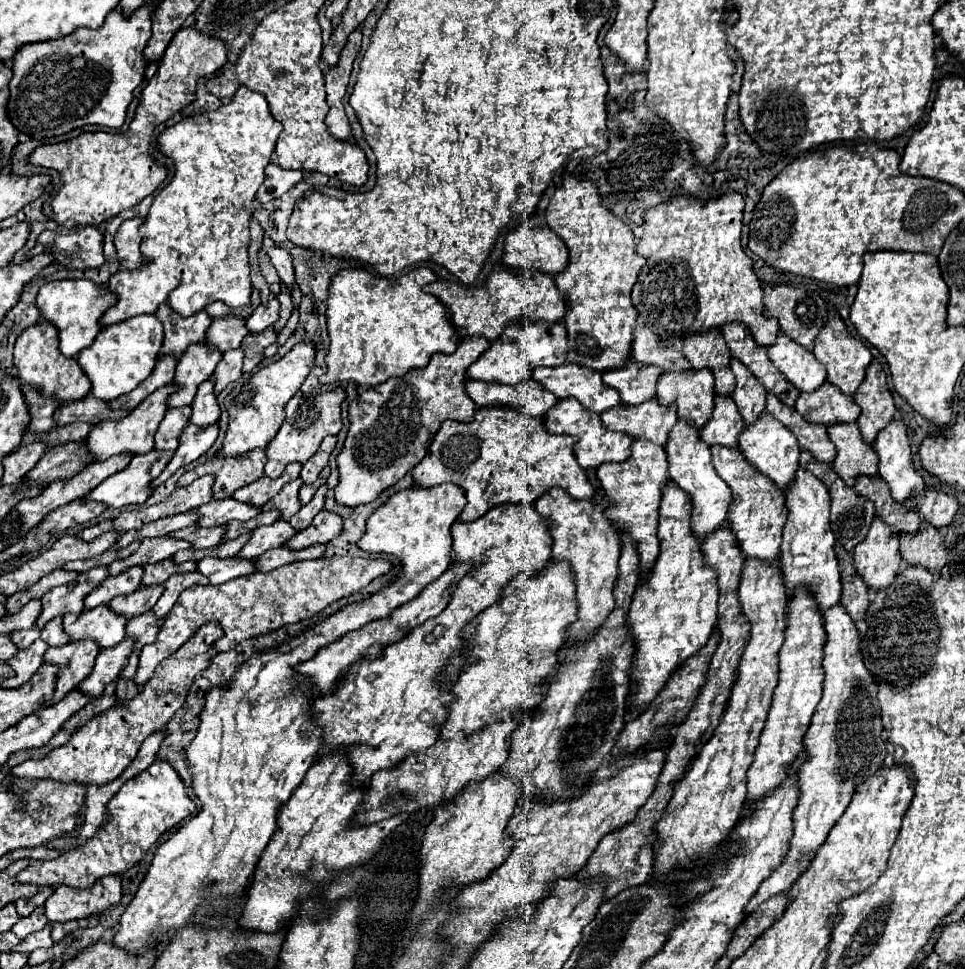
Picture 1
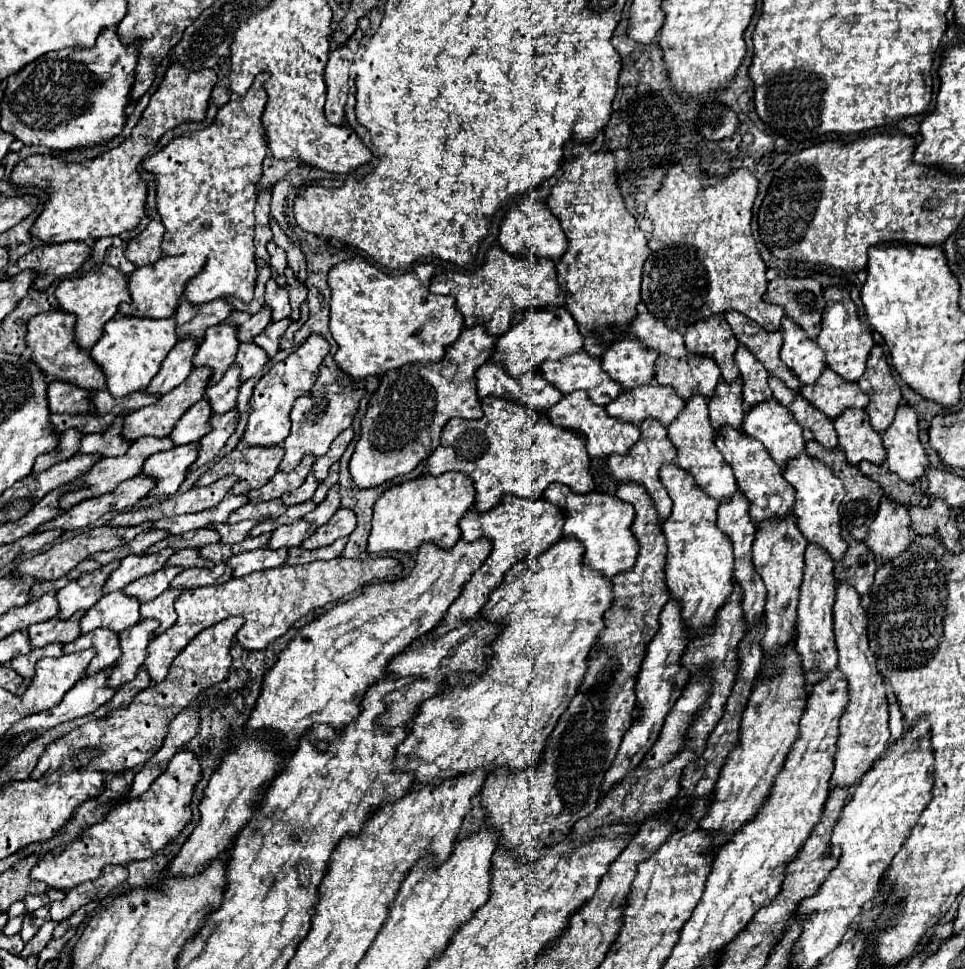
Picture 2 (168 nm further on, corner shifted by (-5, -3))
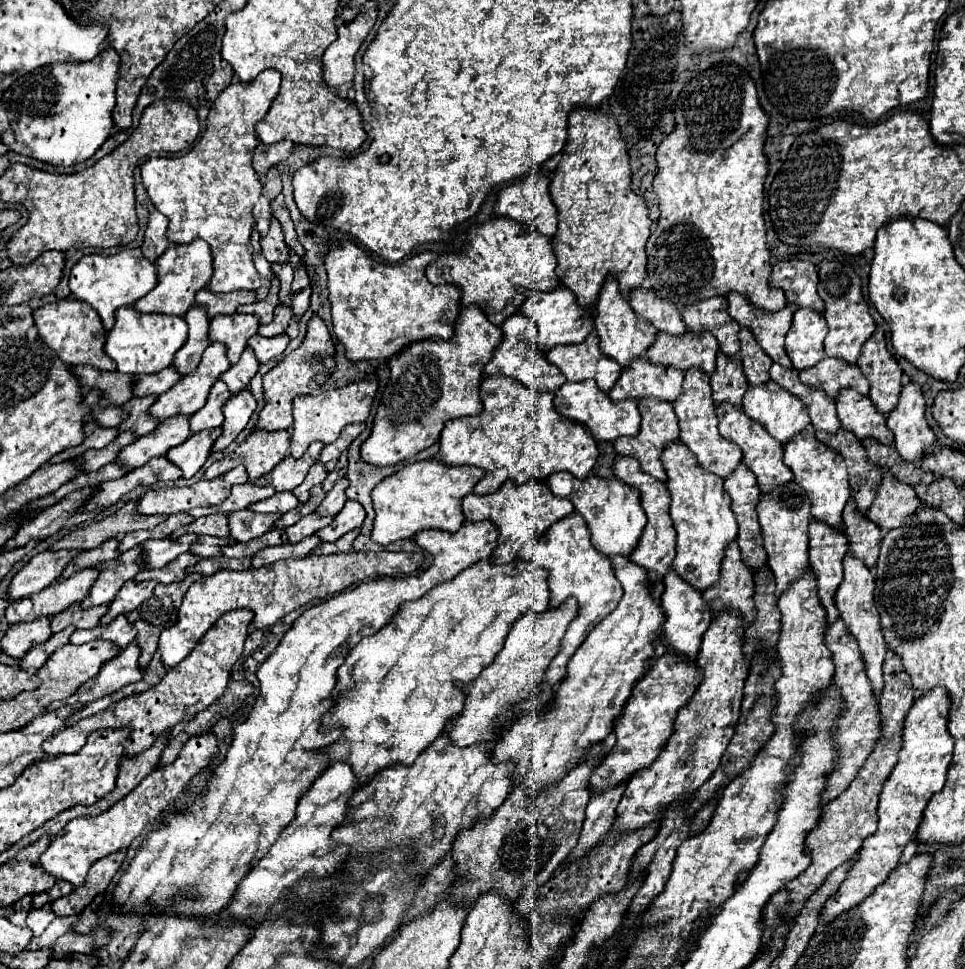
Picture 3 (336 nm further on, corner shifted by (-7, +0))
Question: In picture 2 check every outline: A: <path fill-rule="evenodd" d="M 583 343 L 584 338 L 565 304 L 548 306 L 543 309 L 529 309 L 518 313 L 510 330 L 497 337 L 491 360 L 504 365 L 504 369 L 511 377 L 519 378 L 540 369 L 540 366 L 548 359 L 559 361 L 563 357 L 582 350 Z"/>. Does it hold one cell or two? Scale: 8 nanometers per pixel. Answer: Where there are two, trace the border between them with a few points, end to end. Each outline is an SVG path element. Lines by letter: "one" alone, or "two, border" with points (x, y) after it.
A: one

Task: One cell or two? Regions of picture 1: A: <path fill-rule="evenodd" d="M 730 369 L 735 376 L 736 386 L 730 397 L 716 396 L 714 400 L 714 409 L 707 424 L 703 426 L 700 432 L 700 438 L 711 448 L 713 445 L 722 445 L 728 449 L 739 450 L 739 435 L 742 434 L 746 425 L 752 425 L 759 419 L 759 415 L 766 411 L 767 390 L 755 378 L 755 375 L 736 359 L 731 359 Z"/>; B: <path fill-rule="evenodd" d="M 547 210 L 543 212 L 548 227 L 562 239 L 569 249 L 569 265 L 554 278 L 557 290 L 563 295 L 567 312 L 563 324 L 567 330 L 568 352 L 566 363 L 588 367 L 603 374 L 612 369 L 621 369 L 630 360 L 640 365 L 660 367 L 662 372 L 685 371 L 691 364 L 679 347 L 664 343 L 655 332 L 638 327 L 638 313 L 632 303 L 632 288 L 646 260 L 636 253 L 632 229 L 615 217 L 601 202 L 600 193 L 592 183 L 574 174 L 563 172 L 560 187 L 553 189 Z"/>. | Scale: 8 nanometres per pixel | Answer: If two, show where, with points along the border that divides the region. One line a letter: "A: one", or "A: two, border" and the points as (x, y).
A: two, border (731, 396), (736, 409), (746, 424)
B: two, border (637, 326), (632, 333), (631, 359)

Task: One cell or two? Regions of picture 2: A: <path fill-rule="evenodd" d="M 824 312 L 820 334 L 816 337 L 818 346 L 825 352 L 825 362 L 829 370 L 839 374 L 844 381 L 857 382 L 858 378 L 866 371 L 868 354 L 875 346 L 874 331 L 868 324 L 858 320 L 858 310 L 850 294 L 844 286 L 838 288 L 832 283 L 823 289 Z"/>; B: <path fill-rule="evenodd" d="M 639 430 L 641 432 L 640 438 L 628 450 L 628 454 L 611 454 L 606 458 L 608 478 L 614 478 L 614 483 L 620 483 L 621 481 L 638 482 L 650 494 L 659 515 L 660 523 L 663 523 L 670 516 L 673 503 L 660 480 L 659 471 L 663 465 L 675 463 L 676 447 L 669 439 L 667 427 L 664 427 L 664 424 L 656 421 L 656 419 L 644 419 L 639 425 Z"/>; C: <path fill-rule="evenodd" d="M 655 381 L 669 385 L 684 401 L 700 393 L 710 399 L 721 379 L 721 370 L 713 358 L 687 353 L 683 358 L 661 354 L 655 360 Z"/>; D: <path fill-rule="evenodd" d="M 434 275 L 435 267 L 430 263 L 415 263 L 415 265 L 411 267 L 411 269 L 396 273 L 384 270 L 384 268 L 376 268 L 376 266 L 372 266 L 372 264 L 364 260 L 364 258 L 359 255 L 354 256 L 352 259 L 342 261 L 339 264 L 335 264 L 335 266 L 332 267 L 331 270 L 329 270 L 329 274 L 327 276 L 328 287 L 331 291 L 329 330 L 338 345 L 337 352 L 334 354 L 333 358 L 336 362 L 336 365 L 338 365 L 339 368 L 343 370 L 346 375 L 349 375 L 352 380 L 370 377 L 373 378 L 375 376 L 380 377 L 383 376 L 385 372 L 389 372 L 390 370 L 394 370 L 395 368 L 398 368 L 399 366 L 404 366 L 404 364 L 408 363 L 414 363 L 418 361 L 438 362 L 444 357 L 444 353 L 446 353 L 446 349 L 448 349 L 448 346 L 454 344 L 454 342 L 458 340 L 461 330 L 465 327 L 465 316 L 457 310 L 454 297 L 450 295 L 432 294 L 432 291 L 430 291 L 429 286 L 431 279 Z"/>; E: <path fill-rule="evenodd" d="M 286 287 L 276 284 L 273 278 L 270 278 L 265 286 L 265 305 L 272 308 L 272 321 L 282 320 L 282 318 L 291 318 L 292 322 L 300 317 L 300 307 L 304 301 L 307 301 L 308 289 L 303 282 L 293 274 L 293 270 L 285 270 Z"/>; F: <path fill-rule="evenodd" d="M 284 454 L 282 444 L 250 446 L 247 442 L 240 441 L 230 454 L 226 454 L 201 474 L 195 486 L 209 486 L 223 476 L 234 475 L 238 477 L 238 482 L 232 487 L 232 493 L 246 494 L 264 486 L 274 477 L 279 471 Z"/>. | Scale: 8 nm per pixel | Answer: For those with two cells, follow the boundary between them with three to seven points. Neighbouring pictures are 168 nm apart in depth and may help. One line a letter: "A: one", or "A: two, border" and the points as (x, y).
A: one
B: one
C: one
D: one
E: two, border (286, 287), (290, 307), (289, 316)
F: one

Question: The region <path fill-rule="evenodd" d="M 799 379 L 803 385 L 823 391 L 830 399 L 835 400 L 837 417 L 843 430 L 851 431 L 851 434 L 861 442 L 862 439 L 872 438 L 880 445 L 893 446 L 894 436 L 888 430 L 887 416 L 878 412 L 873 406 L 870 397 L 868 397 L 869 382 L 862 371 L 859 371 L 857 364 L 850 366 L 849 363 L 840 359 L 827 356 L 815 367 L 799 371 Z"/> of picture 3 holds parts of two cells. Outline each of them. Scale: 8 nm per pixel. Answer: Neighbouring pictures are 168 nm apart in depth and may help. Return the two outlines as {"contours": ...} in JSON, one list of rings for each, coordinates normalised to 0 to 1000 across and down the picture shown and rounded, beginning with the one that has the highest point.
{"contours":[[[[858,367],[845,379],[828,383],[828,391],[832,397],[853,404],[863,413],[870,404],[877,401],[885,402],[891,408],[901,406],[901,394],[888,376],[881,378],[880,375]]],[[[877,401],[865,412],[867,430],[874,444],[882,445],[890,455],[904,452],[910,458],[924,461],[926,450],[920,444],[919,429],[910,425],[899,408]]]]}

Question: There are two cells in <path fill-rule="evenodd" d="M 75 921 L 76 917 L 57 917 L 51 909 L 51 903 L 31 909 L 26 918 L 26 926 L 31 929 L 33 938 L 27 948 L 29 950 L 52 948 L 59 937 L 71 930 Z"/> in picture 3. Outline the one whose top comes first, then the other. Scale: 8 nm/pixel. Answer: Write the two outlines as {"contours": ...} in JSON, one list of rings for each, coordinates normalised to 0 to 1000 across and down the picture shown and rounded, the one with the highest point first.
{"contours":[[[[47,932],[45,936],[34,937],[30,940],[27,947],[27,956],[29,956],[34,966],[39,967],[46,963],[48,957],[56,951],[59,944],[53,938],[53,932]]],[[[58,946],[56,951],[52,953],[51,957],[48,957],[44,965],[39,967],[34,966],[34,968],[32,968],[28,978],[30,978],[30,980],[54,978],[61,967],[64,967],[70,960],[74,960],[74,956],[78,950],[80,950],[79,946]]]]}

